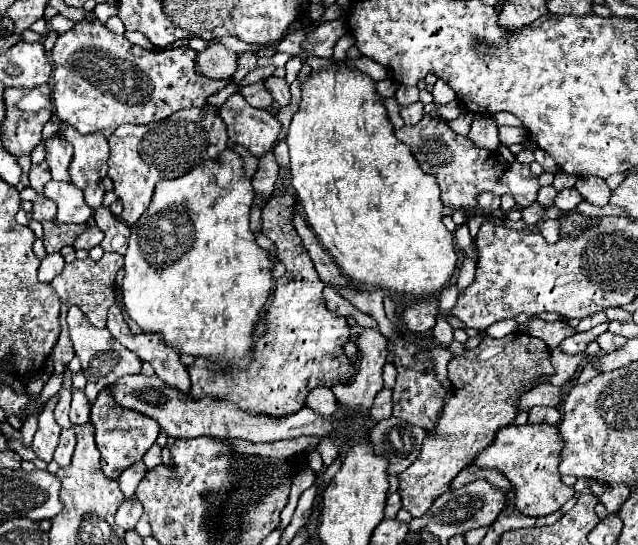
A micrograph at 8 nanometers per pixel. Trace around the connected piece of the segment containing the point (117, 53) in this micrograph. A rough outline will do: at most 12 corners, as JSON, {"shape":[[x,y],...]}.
{"shape":[[99,19],[51,51],[55,113],[109,137],[203,107],[229,81],[197,51],[129,43]]}

